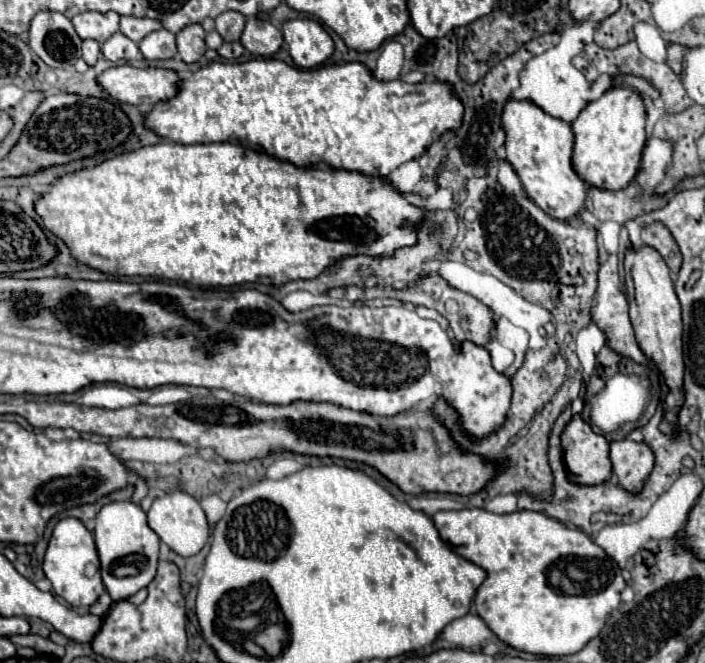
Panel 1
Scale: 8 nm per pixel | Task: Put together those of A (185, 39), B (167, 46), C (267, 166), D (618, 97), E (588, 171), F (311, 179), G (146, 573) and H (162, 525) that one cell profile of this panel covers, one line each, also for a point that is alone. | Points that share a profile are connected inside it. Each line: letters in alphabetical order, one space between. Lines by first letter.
A
B
C F
D E
G
H

